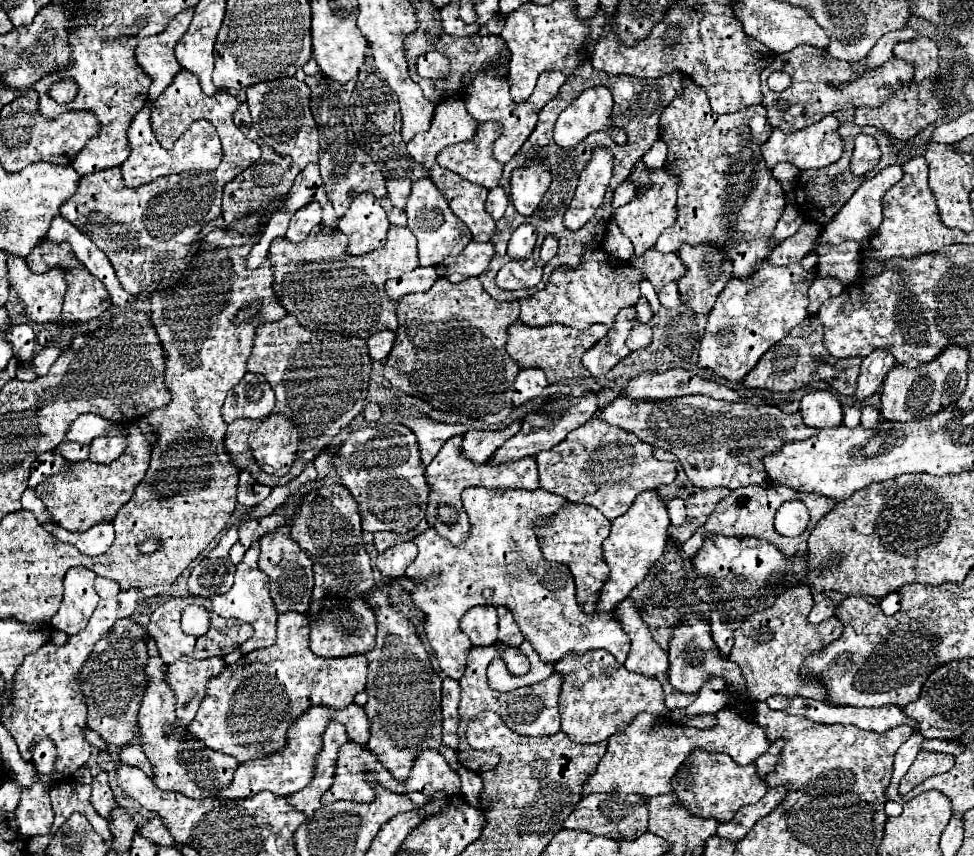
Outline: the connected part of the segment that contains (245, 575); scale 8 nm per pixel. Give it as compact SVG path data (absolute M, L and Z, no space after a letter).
M253 542L251 548L245 552L243 560L237 564L237 572L235 572L235 584L231 586L231 590L227 594L215 596L211 598L211 610L219 616L237 616L239 620L251 624L255 628L255 636L251 640L247 640L239 650L243 654L249 654L253 650L271 646L275 642L275 622L277 622L277 612L273 608L273 600L269 596L269 580L265 574L261 574L259 566L259 542Z

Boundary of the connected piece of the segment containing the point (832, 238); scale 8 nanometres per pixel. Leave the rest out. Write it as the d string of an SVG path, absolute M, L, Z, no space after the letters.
M895 164L895 166L887 166L885 170L881 170L875 178L871 180L865 180L861 184L861 188L847 200L847 204L837 212L837 216L831 220L831 224L825 226L823 234L815 240L817 244L829 244L829 246L835 246L835 244L841 244L843 240L855 240L855 242L861 242L865 238L869 238L881 224L881 198L883 194L901 180L901 168Z

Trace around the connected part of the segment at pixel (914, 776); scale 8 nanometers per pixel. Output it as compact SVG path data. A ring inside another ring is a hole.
M919 752L913 766L909 768L909 772L903 776L901 784L899 784L899 794L905 796L909 790L913 790L919 782L923 782L929 776L935 774L943 774L949 772L955 764L955 758L951 754L941 754L941 752Z

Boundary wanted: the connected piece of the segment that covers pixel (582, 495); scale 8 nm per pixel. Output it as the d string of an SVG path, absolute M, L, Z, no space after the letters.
M597 416L569 432L569 436L555 448L537 454L535 460L539 470L539 488L559 494L571 504L589 504L607 520L623 516L641 492L671 484L677 474L673 462L659 462L653 458L653 448L649 444Z

